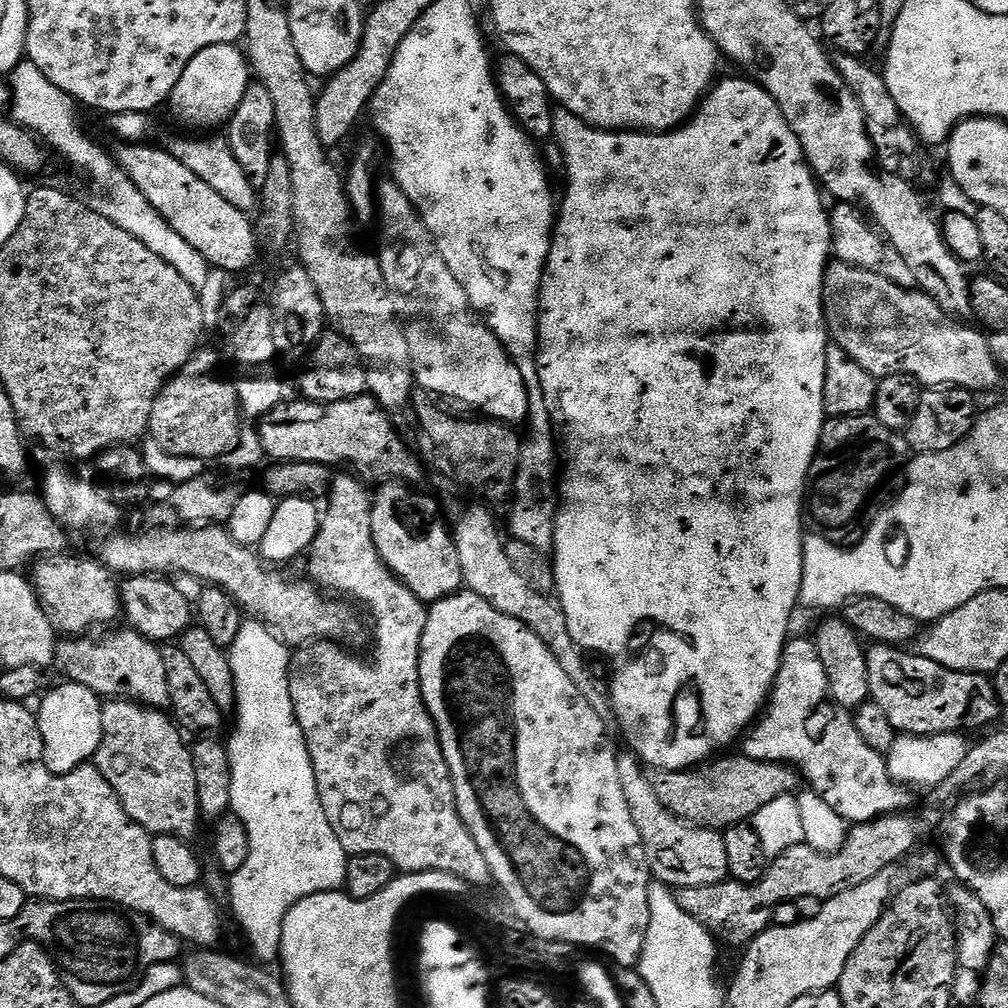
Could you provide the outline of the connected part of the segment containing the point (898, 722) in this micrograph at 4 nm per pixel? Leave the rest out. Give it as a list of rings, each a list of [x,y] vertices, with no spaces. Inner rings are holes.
[[[873,643],[867,649],[868,673],[870,674],[871,703],[886,710],[886,718],[896,727],[897,733],[909,736],[937,736],[943,732],[972,734],[975,728],[984,728],[1002,715],[996,685],[985,673],[950,670],[930,658],[891,644]]]

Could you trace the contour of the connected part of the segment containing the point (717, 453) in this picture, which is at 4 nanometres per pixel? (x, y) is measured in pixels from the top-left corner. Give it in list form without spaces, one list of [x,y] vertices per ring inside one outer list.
[[[721,79],[700,101],[700,107],[696,109],[692,119],[671,132],[645,134],[629,130],[619,138],[608,138],[604,148],[587,148],[586,145],[580,144],[582,121],[570,110],[557,107],[552,114],[551,139],[556,140],[561,154],[564,155],[564,168],[568,171],[568,189],[564,192],[564,201],[561,204],[559,201],[558,204],[552,245],[548,251],[548,261],[540,283],[540,321],[538,322],[540,345],[536,348],[536,361],[538,362],[538,378],[542,382],[546,410],[550,410],[553,425],[562,441],[562,479],[558,484],[558,495],[561,501],[557,517],[556,547],[552,560],[552,569],[556,575],[555,595],[558,597],[561,610],[566,614],[566,624],[570,626],[570,636],[574,638],[577,646],[588,654],[597,652],[600,656],[620,656],[631,646],[636,631],[643,624],[653,624],[656,627],[656,633],[653,634],[648,649],[637,660],[622,665],[620,673],[613,678],[610,708],[612,704],[613,710],[616,711],[616,720],[620,723],[620,728],[624,731],[629,746],[633,748],[629,749],[649,769],[662,772],[682,772],[711,761],[717,754],[731,749],[728,747],[736,739],[739,741],[755,725],[771,697],[772,687],[776,684],[776,676],[780,673],[784,645],[790,639],[788,627],[792,624],[792,611],[800,604],[800,587],[802,586],[802,570],[804,569],[804,538],[806,535],[806,529],[804,529],[806,489],[809,487],[808,471],[812,468],[812,460],[820,448],[820,435],[826,419],[824,379],[826,378],[826,350],[830,343],[830,337],[824,321],[824,270],[828,267],[832,256],[832,227],[828,221],[830,212],[827,207],[824,209],[825,197],[822,195],[822,189],[816,177],[812,175],[812,167],[804,159],[802,146],[798,142],[794,130],[790,130],[778,102],[774,102],[774,98],[770,98],[768,91],[755,80],[743,79]]]

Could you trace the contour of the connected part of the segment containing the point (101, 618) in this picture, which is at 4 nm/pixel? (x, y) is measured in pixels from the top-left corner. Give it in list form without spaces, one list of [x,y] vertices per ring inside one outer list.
[[[68,555],[46,556],[35,561],[30,579],[46,618],[50,618],[57,633],[68,638],[80,638],[91,633],[88,631],[99,624],[121,619],[121,585],[116,582],[114,573],[101,564],[99,559],[87,560],[84,556]]]

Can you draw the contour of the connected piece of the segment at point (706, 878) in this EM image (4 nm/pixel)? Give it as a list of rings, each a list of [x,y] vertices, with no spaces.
[[[621,755],[618,759],[618,778],[622,782],[622,794],[626,794],[626,803],[630,805],[634,824],[642,834],[653,877],[673,890],[690,886],[714,886],[729,879],[723,835],[711,828],[698,828],[666,810],[666,806],[658,802],[658,794],[654,794],[649,773],[642,767],[641,761],[635,755],[627,755]]]

